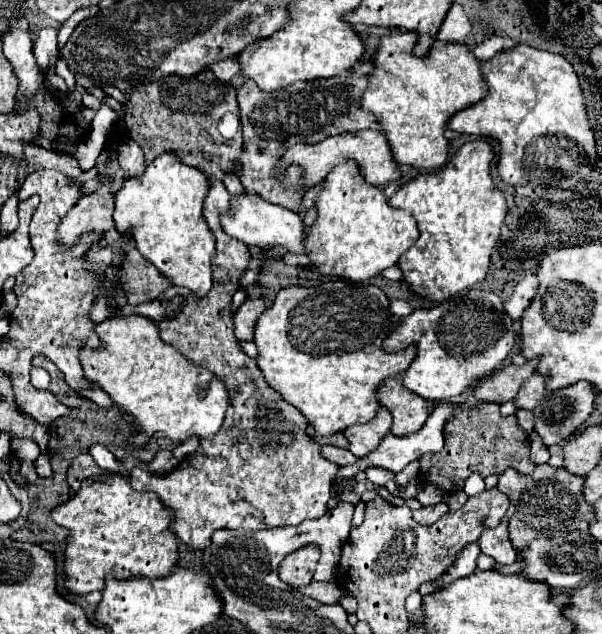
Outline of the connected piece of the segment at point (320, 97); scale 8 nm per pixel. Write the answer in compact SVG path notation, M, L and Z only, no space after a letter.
M348 72L342 76L320 78L316 82L296 82L286 86L284 90L276 90L272 94L264 94L254 82L244 82L238 90L240 104L240 120L244 130L244 148L246 152L240 158L242 164L242 186L246 192L256 192L268 202L276 202L294 212L300 210L302 198L306 194L304 176L298 166L290 166L284 174L284 180L276 178L274 168L278 168L282 156L278 132L288 132L296 142L320 142L322 138L372 128L376 126L376 118L368 112L360 110L360 96L368 90L370 74Z

